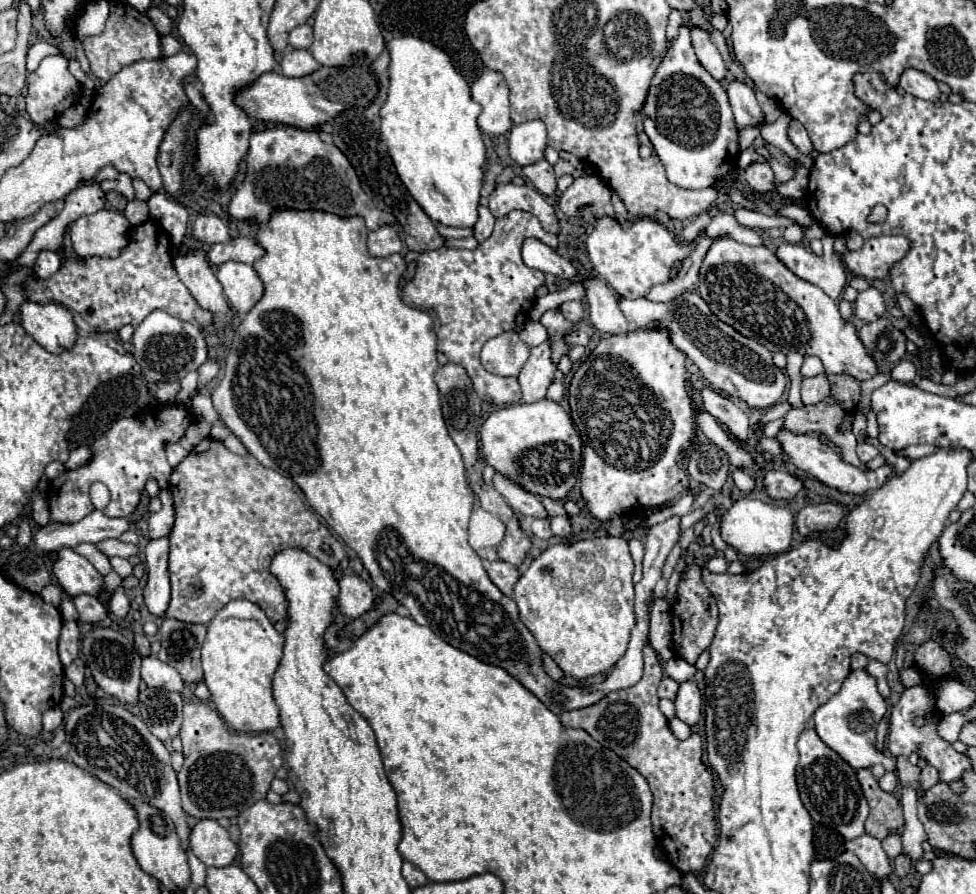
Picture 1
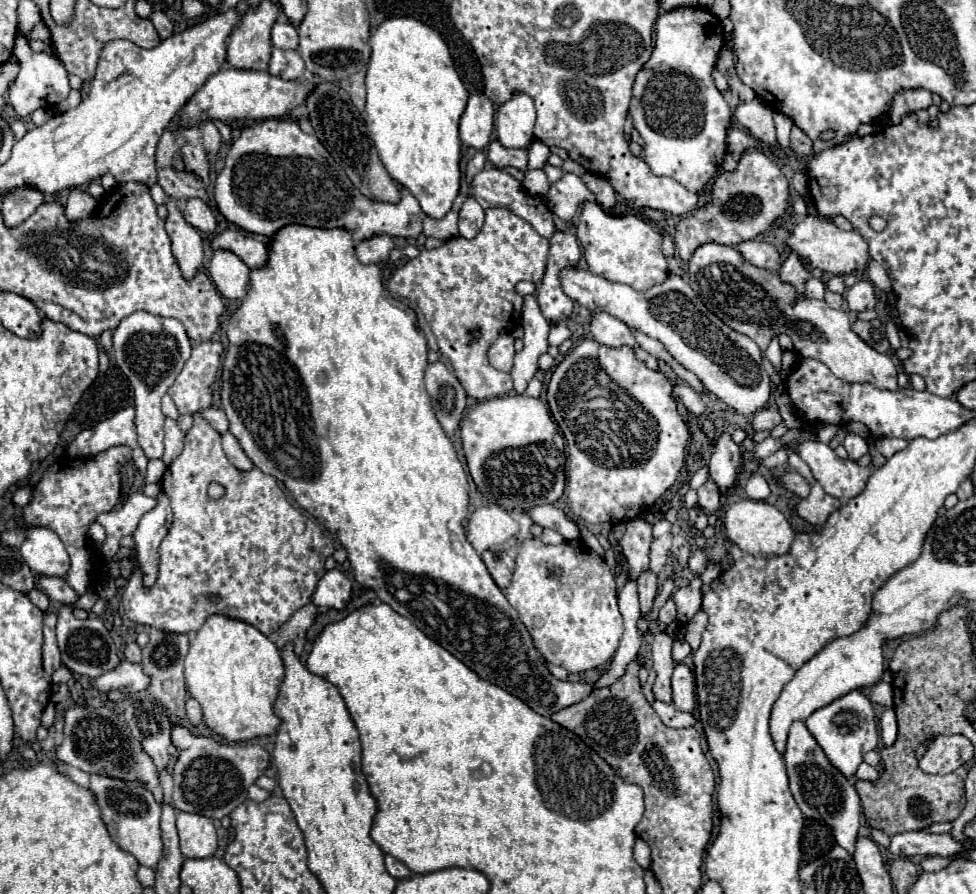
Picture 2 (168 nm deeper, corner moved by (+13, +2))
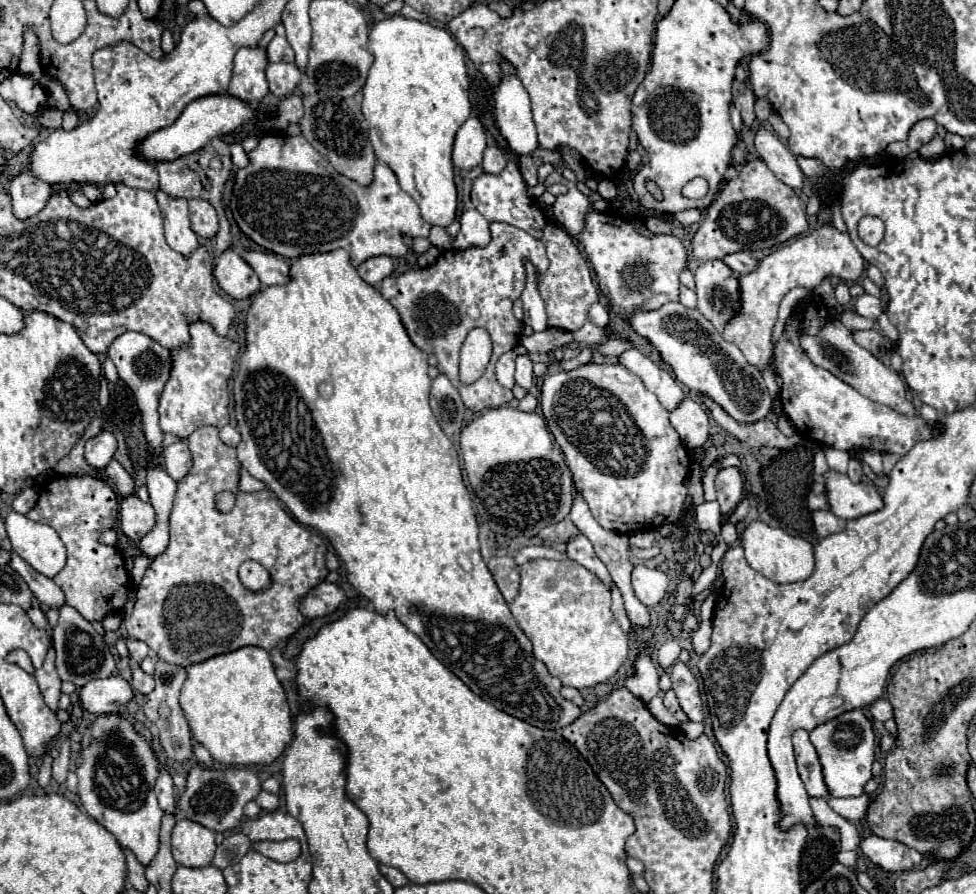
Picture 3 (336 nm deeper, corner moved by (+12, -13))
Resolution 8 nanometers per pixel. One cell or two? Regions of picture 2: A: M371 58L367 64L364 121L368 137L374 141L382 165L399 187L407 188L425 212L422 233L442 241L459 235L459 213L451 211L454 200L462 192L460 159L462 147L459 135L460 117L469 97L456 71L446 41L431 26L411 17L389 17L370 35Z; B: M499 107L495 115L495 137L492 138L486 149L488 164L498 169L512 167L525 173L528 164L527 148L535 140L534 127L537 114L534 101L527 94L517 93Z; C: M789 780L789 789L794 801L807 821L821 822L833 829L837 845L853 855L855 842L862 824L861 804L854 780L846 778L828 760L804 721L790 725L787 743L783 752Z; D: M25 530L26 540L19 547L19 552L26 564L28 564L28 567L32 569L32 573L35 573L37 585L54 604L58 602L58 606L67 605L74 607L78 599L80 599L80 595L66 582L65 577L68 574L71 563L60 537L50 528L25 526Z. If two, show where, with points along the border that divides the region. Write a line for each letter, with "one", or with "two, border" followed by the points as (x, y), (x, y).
A: two, border (451, 211), (438, 218), (425, 215)
B: two, border (495, 136), (503, 147), (526, 149)
C: one
D: two, border (36, 576), (47, 575), (64, 579)

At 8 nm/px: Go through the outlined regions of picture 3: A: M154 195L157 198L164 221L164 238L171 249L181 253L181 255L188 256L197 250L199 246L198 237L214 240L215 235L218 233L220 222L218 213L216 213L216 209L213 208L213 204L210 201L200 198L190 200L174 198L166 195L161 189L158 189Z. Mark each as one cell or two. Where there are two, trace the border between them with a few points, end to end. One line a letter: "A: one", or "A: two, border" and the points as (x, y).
A: two, border (189, 200), (187, 209), (190, 228), (198, 236)

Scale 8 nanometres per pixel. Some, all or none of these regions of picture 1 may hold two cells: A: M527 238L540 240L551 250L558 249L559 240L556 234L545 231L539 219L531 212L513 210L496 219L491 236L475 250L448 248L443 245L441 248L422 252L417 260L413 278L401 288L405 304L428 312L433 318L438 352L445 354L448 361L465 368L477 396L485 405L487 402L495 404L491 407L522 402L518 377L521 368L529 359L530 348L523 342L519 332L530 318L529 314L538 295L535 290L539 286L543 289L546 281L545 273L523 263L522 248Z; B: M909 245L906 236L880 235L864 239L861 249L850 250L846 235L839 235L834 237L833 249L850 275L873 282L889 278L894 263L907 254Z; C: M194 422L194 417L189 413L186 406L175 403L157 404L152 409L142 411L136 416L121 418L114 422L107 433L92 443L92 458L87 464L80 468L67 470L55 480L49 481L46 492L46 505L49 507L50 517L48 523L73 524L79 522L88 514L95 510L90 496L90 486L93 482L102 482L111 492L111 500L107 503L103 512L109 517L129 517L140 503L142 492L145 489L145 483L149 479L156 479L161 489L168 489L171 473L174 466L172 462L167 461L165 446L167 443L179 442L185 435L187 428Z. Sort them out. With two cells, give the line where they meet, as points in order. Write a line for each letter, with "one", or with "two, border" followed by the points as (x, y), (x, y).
A: two, border (518, 332), (510, 329), (491, 337), (479, 355), (480, 363), (488, 371), (517, 377)
B: one
C: one

